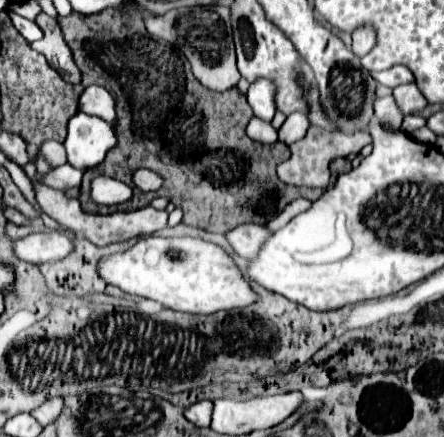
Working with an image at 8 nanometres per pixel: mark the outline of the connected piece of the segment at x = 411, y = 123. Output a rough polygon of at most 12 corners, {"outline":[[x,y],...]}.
{"outline":[[407,114],[401,122],[401,130],[411,134],[425,124],[419,114]]}

